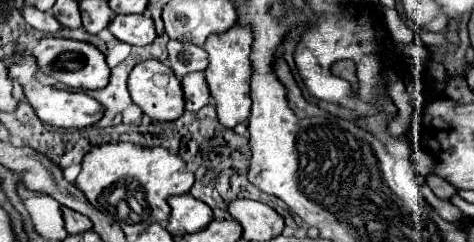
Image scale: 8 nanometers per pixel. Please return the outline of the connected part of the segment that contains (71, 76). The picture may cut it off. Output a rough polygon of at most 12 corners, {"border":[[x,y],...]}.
{"border":[[44,37],[34,57],[72,89],[102,89],[110,67],[90,43]]}

